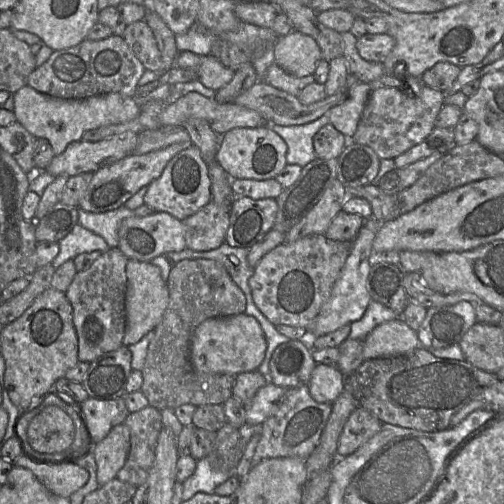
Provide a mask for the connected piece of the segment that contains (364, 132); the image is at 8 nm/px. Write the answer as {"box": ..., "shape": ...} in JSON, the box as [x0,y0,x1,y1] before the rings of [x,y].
{"box":[352,83,445,159],"shape":[[[424,83],[420,86],[418,94],[414,92],[409,84],[405,88],[407,89],[404,89],[404,91],[397,87],[384,87],[371,90],[357,130],[352,137],[352,141],[373,149],[380,159],[394,159],[413,146],[425,141],[435,128],[435,120],[444,105],[445,93],[431,88]]]}

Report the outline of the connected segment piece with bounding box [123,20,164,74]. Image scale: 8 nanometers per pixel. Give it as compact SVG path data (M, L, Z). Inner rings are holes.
M145 20L127 25L123 37L146 70L164 73L156 39Z

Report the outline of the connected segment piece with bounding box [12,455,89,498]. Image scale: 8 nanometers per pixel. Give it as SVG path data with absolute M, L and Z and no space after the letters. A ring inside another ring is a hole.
M22 455L12 464L30 470L52 494L65 498L70 498L89 478L89 473L77 464L38 464Z

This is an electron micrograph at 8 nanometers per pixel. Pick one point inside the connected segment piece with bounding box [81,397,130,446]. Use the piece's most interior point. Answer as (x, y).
(101, 416)

